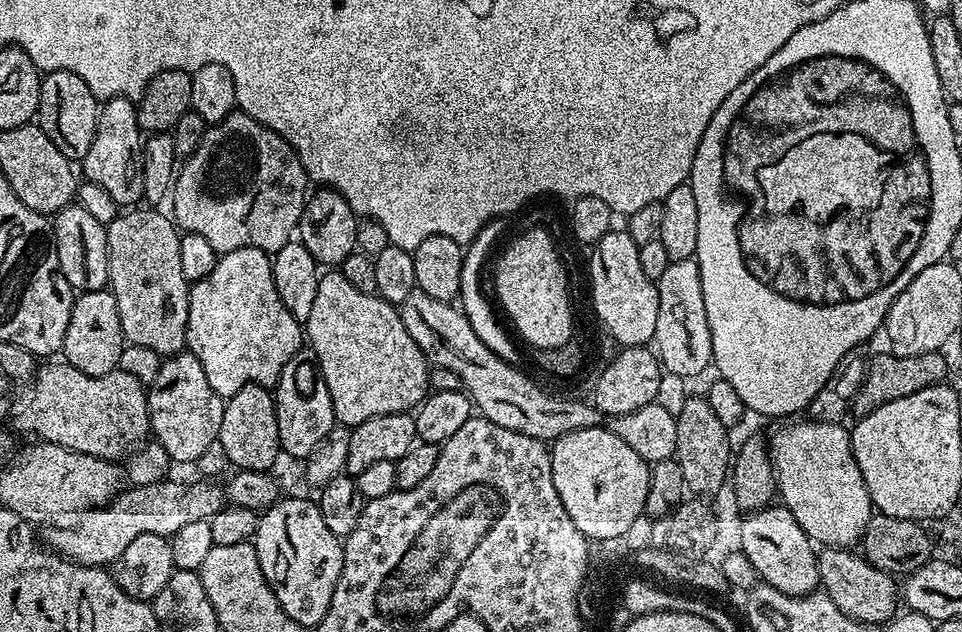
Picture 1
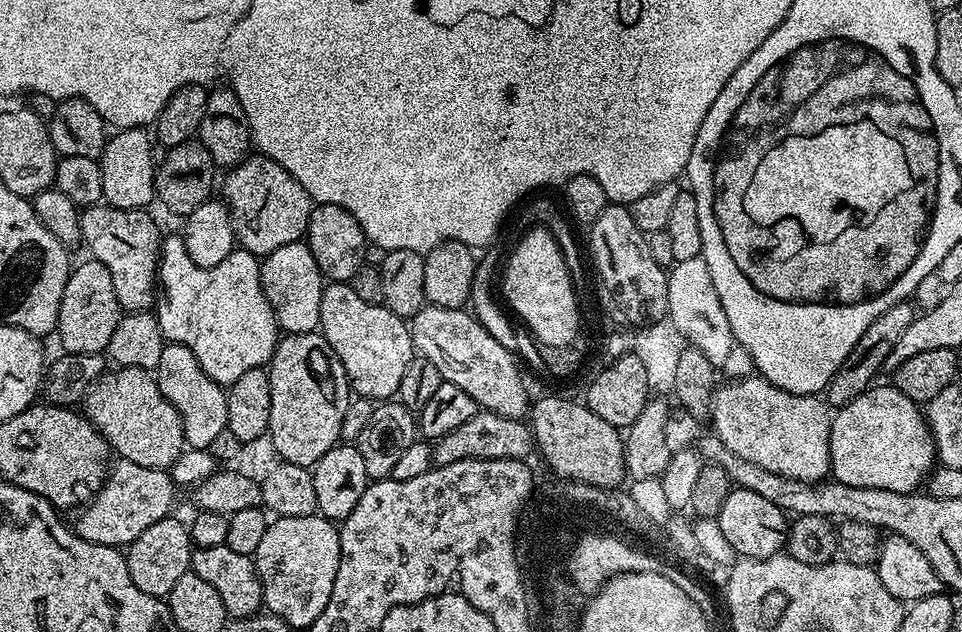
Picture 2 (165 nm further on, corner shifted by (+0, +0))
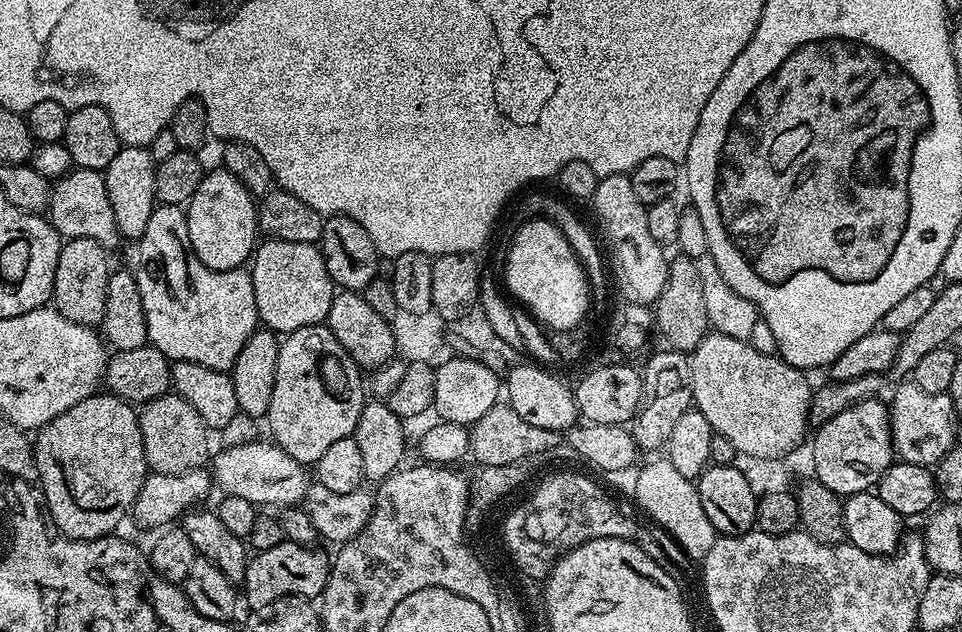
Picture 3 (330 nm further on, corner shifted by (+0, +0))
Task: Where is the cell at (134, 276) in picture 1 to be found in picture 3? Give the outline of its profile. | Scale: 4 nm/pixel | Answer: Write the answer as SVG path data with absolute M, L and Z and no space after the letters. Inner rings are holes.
M73 167L71 172L55 181L52 186L52 204L46 216L61 238L90 238L108 250L112 250L116 243L121 243L118 222L110 206L110 194L106 194L103 171Z

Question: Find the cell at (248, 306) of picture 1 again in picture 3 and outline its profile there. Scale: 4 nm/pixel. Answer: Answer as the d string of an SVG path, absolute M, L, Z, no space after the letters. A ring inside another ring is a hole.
M157 203L138 247L140 261L134 275L142 294L148 344L169 362L185 360L219 372L231 370L242 346L258 328L251 271L247 267L224 272L207 268L190 246L188 218L178 204Z

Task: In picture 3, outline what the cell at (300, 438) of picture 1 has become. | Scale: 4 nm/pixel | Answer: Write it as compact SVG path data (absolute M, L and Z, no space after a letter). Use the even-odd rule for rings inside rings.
M324 324L287 333L280 340L274 394L266 417L271 439L286 450L290 458L305 466L314 466L338 438L355 433L358 414L362 414L366 403L366 384L360 375L360 365L352 361Z

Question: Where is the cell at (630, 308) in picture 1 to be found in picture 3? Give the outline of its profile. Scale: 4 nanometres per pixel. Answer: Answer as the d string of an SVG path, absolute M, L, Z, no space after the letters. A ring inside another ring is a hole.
M631 175L602 176L590 201L591 211L595 212L603 233L616 241L618 260L622 265L623 278L630 286L632 294L640 299L657 299L666 286L670 267L669 257L664 257L665 249L654 242L650 235L650 225L646 223L646 205L638 200L631 185Z

